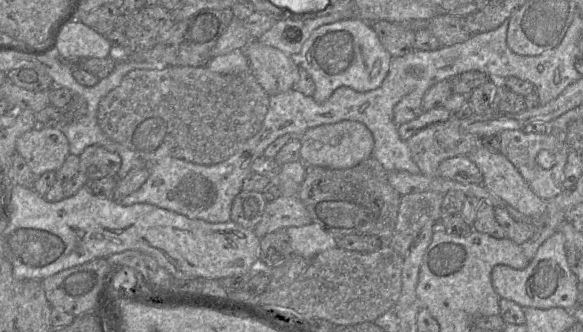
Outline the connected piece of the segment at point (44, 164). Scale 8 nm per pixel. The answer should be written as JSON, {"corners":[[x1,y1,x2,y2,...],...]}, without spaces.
{"corners":[[36,126,25,132,16,141,16,151,24,158,35,177,47,171,57,171,70,154,68,139,59,126]]}

